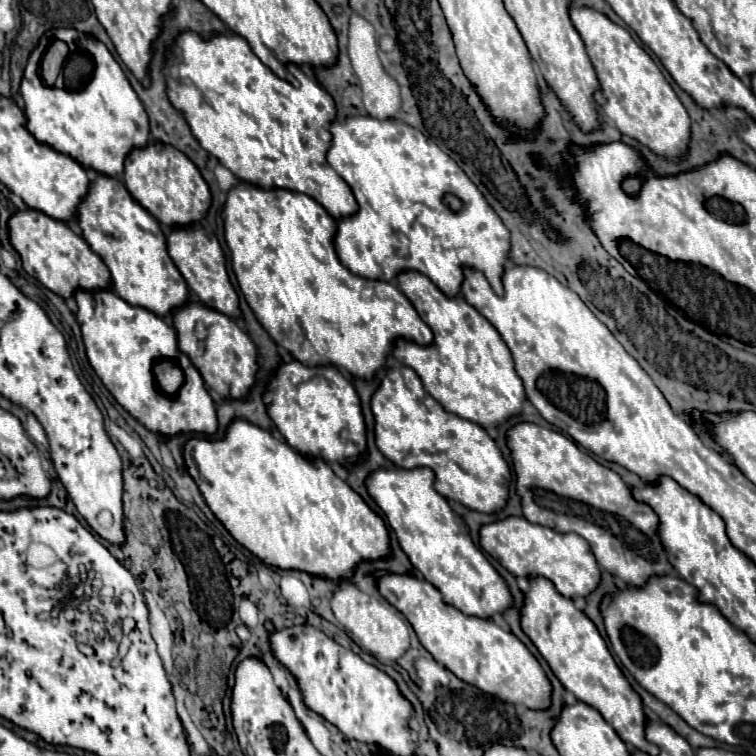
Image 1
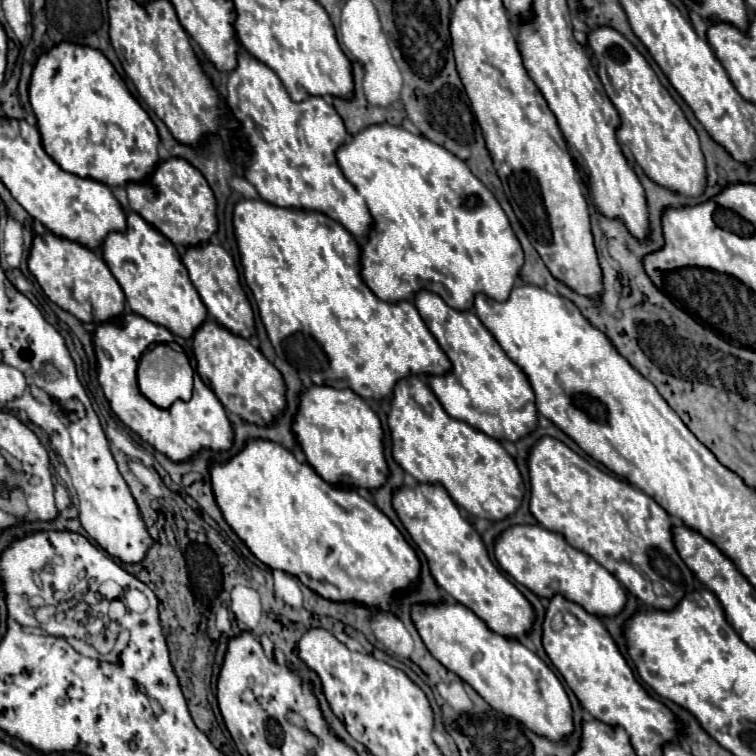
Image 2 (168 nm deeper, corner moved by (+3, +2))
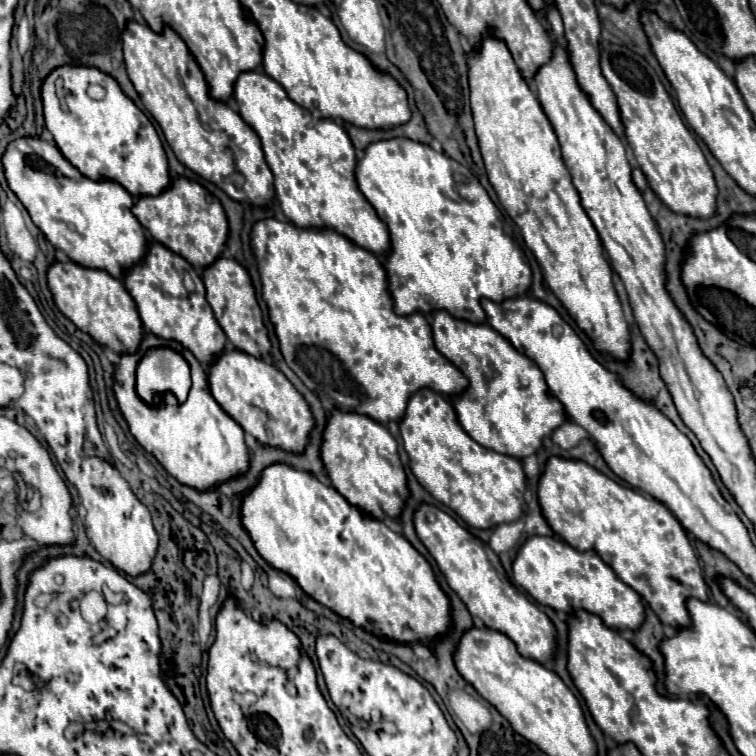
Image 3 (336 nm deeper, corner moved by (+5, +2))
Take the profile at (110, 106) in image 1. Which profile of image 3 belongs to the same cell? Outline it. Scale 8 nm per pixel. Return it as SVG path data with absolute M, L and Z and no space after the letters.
M64 64L64 68L54 68L44 78L40 92L44 124L52 132L62 156L78 168L80 174L92 180L114 180L132 196L158 196L170 184L166 154L156 128L146 114L124 96L112 76L98 68Z

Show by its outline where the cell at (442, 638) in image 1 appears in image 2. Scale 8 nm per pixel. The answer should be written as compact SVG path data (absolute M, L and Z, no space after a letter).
M462 604L414 606L412 620L430 654L468 682L496 712L522 722L528 730L546 736L550 742L564 742L574 732L572 704L562 682L526 646L498 636Z

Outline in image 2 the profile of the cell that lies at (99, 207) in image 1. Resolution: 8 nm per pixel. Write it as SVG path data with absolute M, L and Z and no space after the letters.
M136 212L128 214L126 232L108 234L102 244L102 258L124 290L128 308L134 314L164 326L182 338L192 338L208 318L208 310L192 286L188 270L182 264L180 250L176 250L176 246L166 240L166 236L162 236L154 226L146 224L146 220L142 220Z

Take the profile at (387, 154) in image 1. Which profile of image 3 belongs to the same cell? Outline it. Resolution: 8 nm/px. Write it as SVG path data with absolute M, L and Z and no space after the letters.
M390 138L368 144L362 158L356 162L354 174L360 192L390 230L390 252L384 262L384 270L396 314L428 314L434 308L446 308L454 318L484 322L486 314L480 306L482 298L504 302L508 298L528 294L532 280L528 260L520 246L506 236L502 212L466 166L444 152L436 152L428 144L410 138Z

